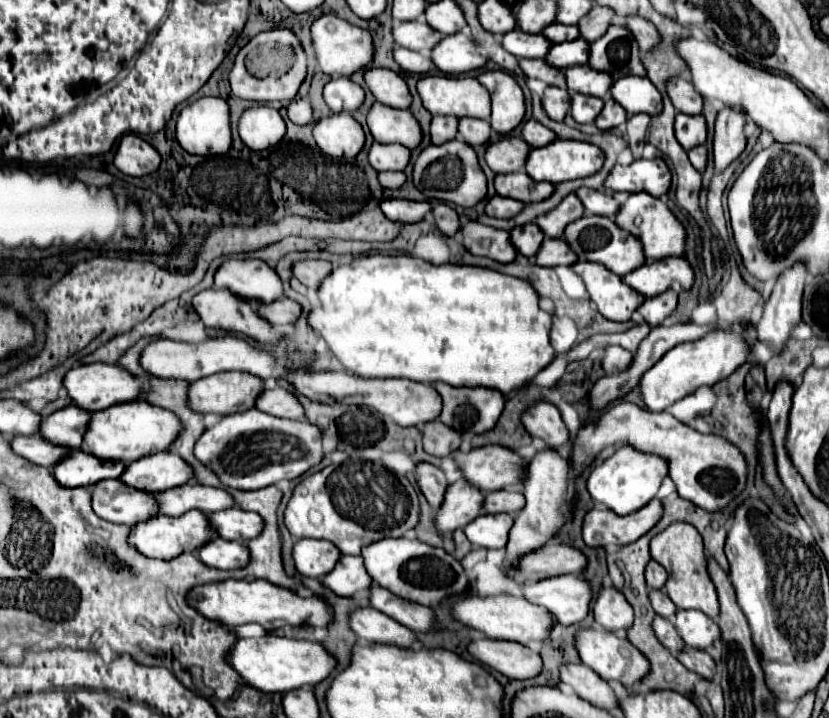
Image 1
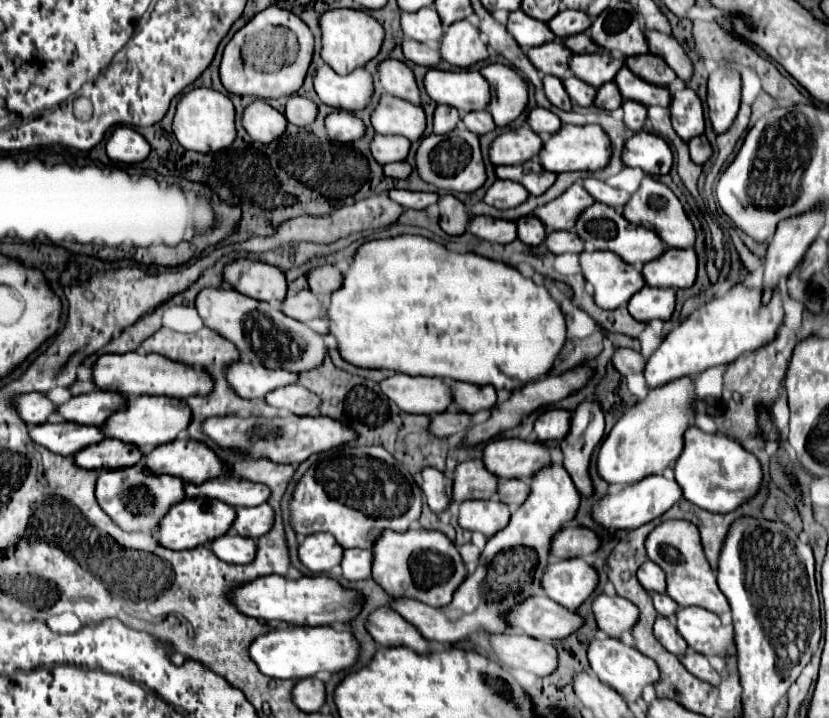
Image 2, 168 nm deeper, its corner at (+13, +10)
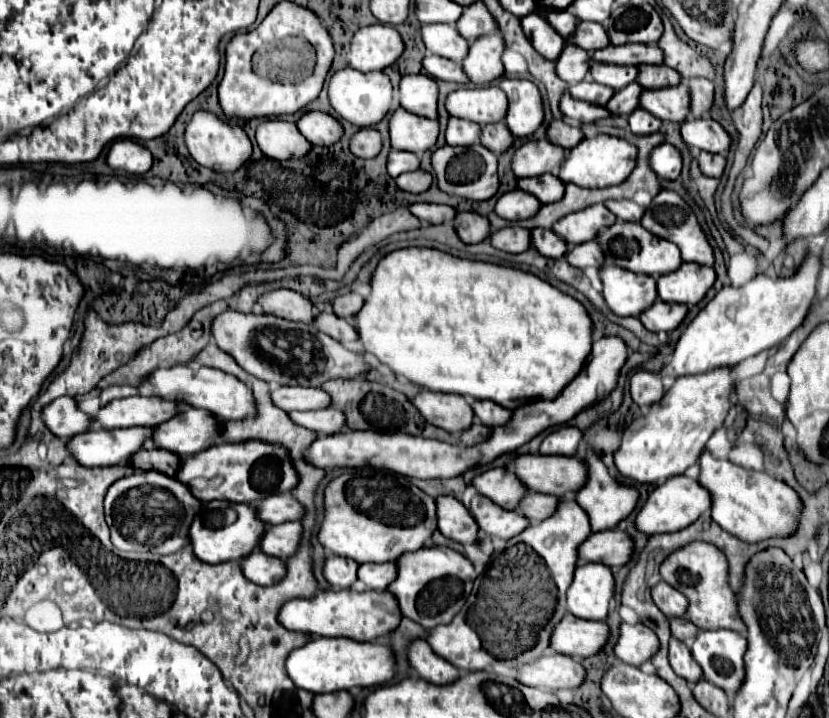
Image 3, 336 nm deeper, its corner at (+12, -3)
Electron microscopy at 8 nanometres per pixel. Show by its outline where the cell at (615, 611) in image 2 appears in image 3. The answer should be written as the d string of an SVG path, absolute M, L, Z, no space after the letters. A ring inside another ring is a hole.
M620 623L620 635L614 645L614 655L628 663L628 665L640 665L642 661L650 659L658 649L658 637L652 629L646 625L628 625Z

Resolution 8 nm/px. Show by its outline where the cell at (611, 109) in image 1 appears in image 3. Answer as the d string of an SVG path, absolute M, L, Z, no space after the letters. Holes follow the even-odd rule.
M630 83L628 87L624 87L622 91L616 91L614 97L608 101L606 109L612 115L630 115L636 107L638 107L638 95L642 93L642 87L638 83Z

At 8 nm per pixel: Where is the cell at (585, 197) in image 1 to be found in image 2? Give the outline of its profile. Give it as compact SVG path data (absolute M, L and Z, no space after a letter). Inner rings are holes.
M595 178L583 180L583 186L585 186L585 190L589 190L591 196L595 196L597 202L603 202L603 204L613 206L613 208L623 208L623 206L629 202L629 198L631 198L629 192L611 188L611 186L607 186L605 182L595 180Z

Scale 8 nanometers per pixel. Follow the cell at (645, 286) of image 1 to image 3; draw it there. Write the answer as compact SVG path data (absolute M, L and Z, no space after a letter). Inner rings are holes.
M682 263L676 271L658 277L658 297L666 303L696 305L714 285L714 279L716 273L712 267L698 263Z

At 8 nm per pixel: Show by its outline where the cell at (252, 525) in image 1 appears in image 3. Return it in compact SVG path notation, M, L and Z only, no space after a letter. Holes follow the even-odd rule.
M298 521L270 525L264 531L264 535L260 537L258 549L266 555L272 555L272 557L278 557L278 559L288 559L290 555L296 553L300 531L302 531L302 527L300 527Z

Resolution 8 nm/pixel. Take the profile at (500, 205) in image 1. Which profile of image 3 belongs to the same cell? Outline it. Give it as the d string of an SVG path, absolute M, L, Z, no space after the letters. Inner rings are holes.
M514 189L510 193L504 193L494 211L496 215L500 215L502 219L506 221L522 221L522 219L528 219L532 215L536 215L536 211L540 209L540 201L530 195L530 193L524 193L520 189Z

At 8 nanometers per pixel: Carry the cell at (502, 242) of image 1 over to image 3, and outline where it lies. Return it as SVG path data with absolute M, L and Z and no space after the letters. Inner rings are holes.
M504 227L490 233L490 245L506 253L524 253L530 247L530 231L524 227Z

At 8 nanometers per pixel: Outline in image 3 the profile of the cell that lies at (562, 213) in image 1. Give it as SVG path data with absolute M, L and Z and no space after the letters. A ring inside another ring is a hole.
M596 203L558 219L552 225L552 231L560 233L560 237L572 247L594 239L600 229L608 227L614 221L616 221L614 213L610 213L602 203Z

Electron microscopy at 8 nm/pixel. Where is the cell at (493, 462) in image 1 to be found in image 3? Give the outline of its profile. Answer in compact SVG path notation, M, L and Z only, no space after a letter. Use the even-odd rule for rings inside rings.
M514 455L514 475L530 489L562 497L578 491L586 481L586 467L578 457L566 455Z

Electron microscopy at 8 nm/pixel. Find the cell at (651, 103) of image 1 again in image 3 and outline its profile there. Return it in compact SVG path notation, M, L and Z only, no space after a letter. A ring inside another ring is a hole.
M684 83L670 89L658 89L658 91L646 89L644 93L640 93L640 107L650 111L654 117L662 121L682 123L690 113L688 89Z

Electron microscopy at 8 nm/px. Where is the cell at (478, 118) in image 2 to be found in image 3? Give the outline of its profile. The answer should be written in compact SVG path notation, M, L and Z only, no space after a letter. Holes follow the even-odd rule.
M504 121L488 123L480 131L480 143L486 145L486 149L490 149L494 155L500 155L502 151L506 151L512 145L512 135L510 135L508 127L504 125Z

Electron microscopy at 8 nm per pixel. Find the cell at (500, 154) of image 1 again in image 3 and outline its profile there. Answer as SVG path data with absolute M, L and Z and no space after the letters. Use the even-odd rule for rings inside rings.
M532 139L514 151L512 173L516 177L536 177L560 167L564 153L558 145L552 145L548 139Z

